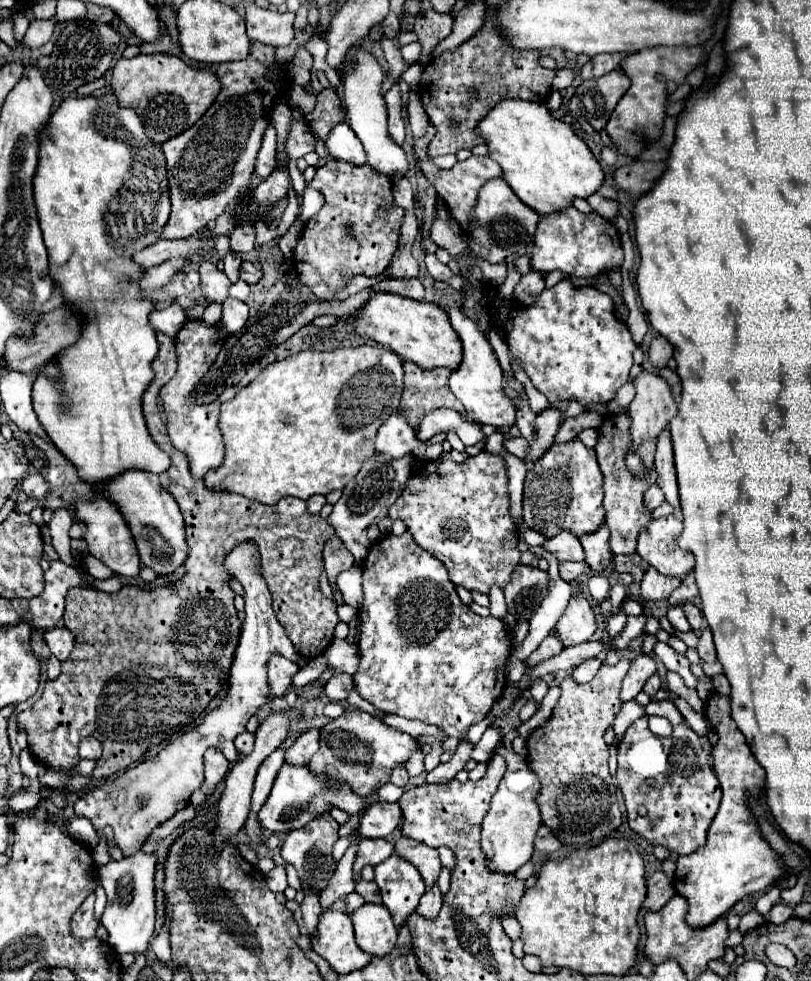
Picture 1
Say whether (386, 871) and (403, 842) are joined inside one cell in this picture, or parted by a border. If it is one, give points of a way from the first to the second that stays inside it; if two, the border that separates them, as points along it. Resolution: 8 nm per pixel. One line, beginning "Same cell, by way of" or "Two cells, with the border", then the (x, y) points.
Two cells, with the border (394, 851), (400, 857), (407, 859), (416, 866), (427, 888)

